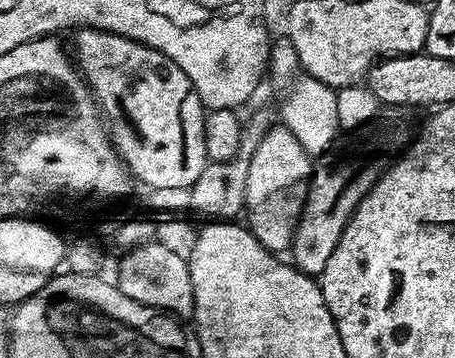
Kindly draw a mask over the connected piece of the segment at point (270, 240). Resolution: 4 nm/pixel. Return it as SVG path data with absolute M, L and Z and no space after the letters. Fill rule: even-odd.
M272 127L258 143L250 159L250 175L246 175L246 210L247 228L252 230L258 243L277 255L291 250L294 231L306 203L308 182L312 180L314 161L310 154L294 139L286 128Z

